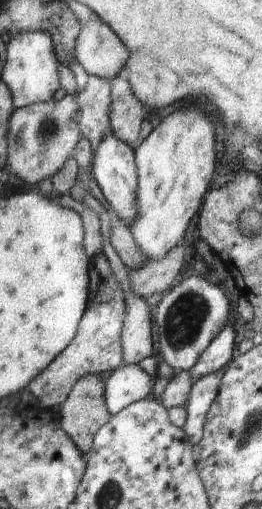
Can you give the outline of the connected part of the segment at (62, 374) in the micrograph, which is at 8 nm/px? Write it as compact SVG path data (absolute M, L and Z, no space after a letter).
M106 255L89 258L88 277L90 287L88 292L88 305L84 311L84 317L80 319L80 337L56 356L52 361L52 369L44 369L32 385L27 385L28 391L38 399L42 407L54 409L55 405L62 405L71 395L72 388L79 383L80 377L88 375L101 375L110 369L116 369L124 362L122 353L122 329L126 319L126 299L124 291L120 287L118 277L114 275L110 261Z

